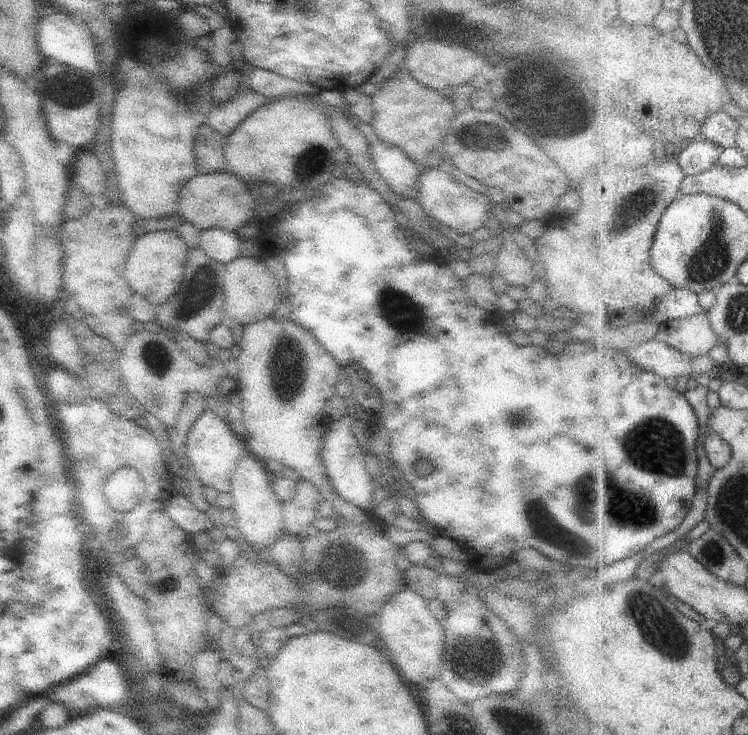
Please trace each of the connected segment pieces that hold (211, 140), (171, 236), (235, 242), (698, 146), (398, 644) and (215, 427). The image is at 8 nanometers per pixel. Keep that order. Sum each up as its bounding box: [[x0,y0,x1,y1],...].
[[195,124,227,173],[126,229,189,307],[199,227,242,265],[678,136,726,175],[374,587,445,685],[187,408,253,493]]

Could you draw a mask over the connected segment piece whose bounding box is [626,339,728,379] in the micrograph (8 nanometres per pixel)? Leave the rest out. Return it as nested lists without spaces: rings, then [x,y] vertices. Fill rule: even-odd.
[[[656,339],[638,346],[631,346],[626,354],[640,368],[666,378],[678,379],[680,376],[690,376],[694,372],[696,374],[706,372],[711,377],[715,377],[714,375],[720,376],[726,368],[728,369],[712,356],[702,355],[694,358]]]

